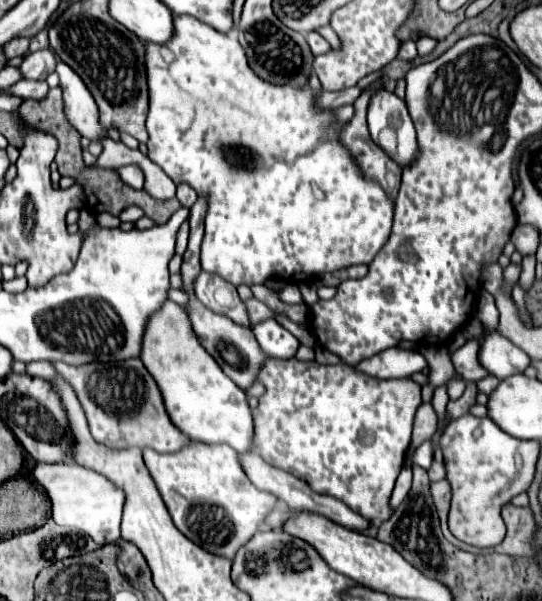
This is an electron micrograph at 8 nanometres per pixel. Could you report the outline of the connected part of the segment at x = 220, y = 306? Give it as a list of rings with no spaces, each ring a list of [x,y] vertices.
[[[201,271],[197,275],[195,295],[211,311],[215,311],[219,315],[227,315],[231,321],[235,321],[243,327],[249,327],[245,305],[239,299],[237,289],[229,281],[221,279],[219,275],[213,275],[209,271]]]

